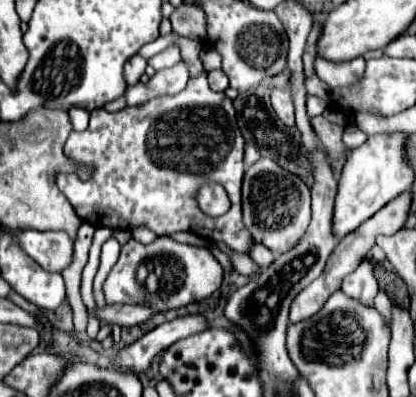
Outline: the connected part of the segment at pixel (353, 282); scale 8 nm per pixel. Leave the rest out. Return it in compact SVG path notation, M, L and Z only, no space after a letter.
M368 254L362 258L358 268L342 280L342 292L350 294L352 298L358 298L360 302L366 302L366 304L374 302L374 296L378 292L378 284L376 284L374 268L372 268Z

